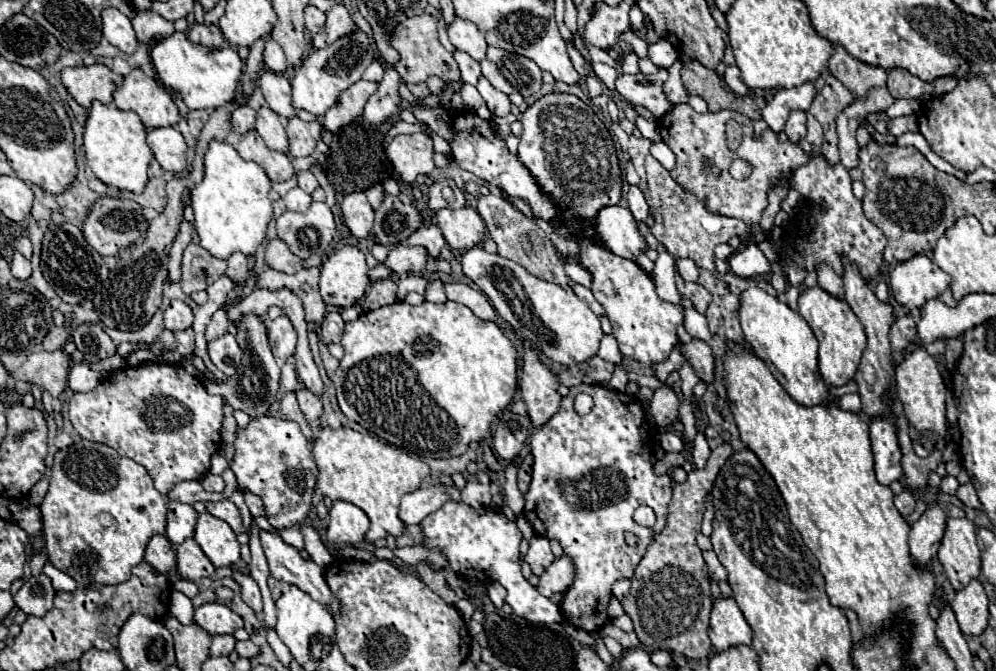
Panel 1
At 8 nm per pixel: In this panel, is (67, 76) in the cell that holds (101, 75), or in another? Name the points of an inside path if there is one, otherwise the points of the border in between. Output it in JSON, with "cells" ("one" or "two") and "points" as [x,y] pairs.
{"cells":"one","points":[[85,77]]}

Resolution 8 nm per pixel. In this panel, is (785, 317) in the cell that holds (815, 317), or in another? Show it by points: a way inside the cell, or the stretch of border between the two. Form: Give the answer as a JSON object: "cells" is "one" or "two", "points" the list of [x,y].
{"cells":"two","points":[[796,309],[805,319],[805,322],[809,324],[809,328],[811,328],[815,338],[818,340],[819,372],[829,388]]}

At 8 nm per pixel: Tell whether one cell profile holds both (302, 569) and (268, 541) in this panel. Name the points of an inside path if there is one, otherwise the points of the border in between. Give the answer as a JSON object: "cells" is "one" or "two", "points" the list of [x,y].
{"cells":"one","points":[[287,562]]}

